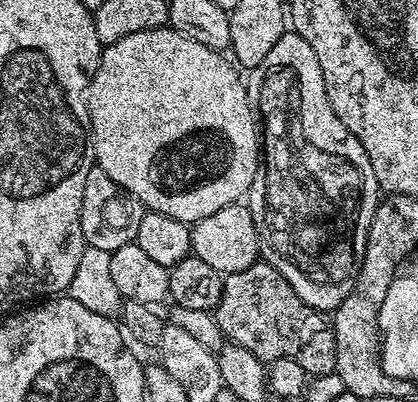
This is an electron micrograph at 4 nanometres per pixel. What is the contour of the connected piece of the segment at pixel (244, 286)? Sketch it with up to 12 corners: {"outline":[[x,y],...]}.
{"outline":[[265,261],[224,278],[224,340],[335,373],[328,316]]}

